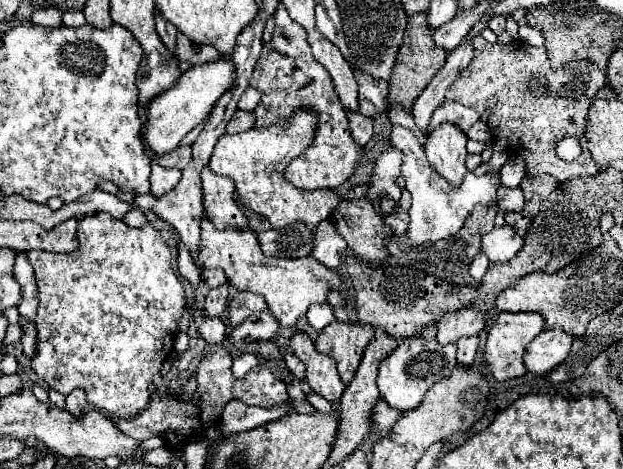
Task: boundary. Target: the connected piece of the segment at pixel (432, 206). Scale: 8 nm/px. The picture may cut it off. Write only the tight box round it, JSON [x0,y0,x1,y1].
[391,125,501,245]

